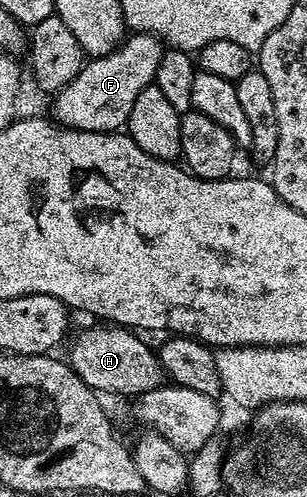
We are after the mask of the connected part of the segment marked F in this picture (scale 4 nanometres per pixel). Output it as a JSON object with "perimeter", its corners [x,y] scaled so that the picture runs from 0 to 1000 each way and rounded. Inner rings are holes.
{"perimeter":[[[482,64],[420,70],[358,109],[290,119],[254,157],[166,195],[166,239],[205,256],[270,266],[394,264],[414,252],[450,189],[498,175],[537,103],[515,72]]]}

